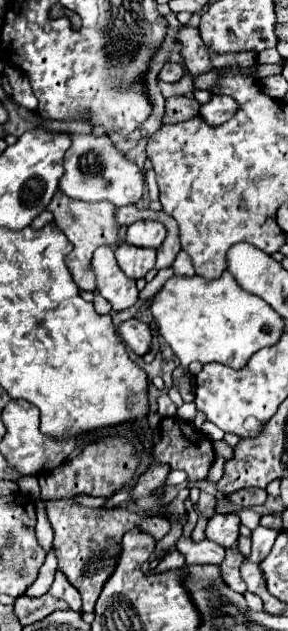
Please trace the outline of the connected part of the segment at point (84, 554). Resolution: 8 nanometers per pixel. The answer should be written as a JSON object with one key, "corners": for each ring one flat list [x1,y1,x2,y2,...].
{"corners":[[72,499,62,501,46,501,46,515,54,529,52,549,58,557,58,571,66,575,66,579,80,591,82,595,82,609,94,611,98,593,106,583,106,577,114,573,114,565,118,563,118,553,122,551,122,537,128,529,142,529,150,533,156,541,160,541,170,531,170,521,166,517,146,517,132,513,128,509,90,509,82,507]]}

